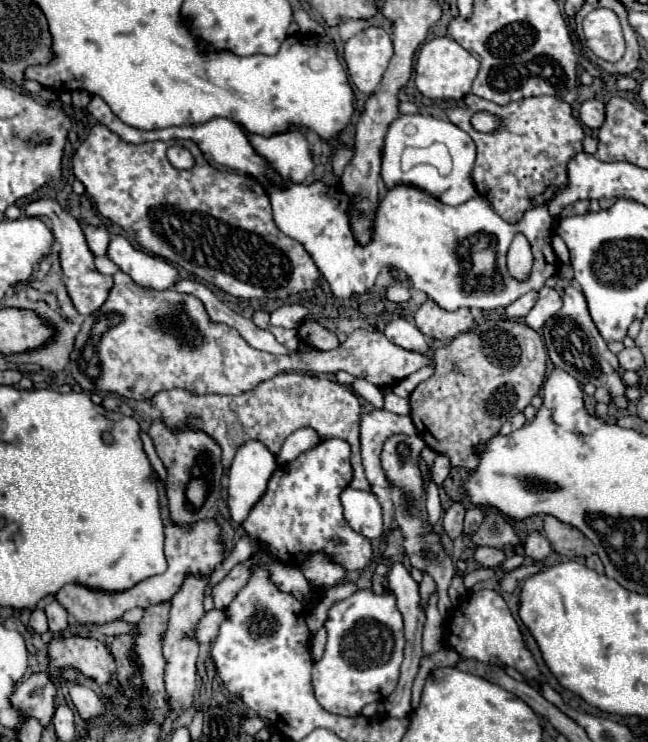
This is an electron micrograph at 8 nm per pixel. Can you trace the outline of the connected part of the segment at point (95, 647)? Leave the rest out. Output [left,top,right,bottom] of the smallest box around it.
[47,635,115,685]

